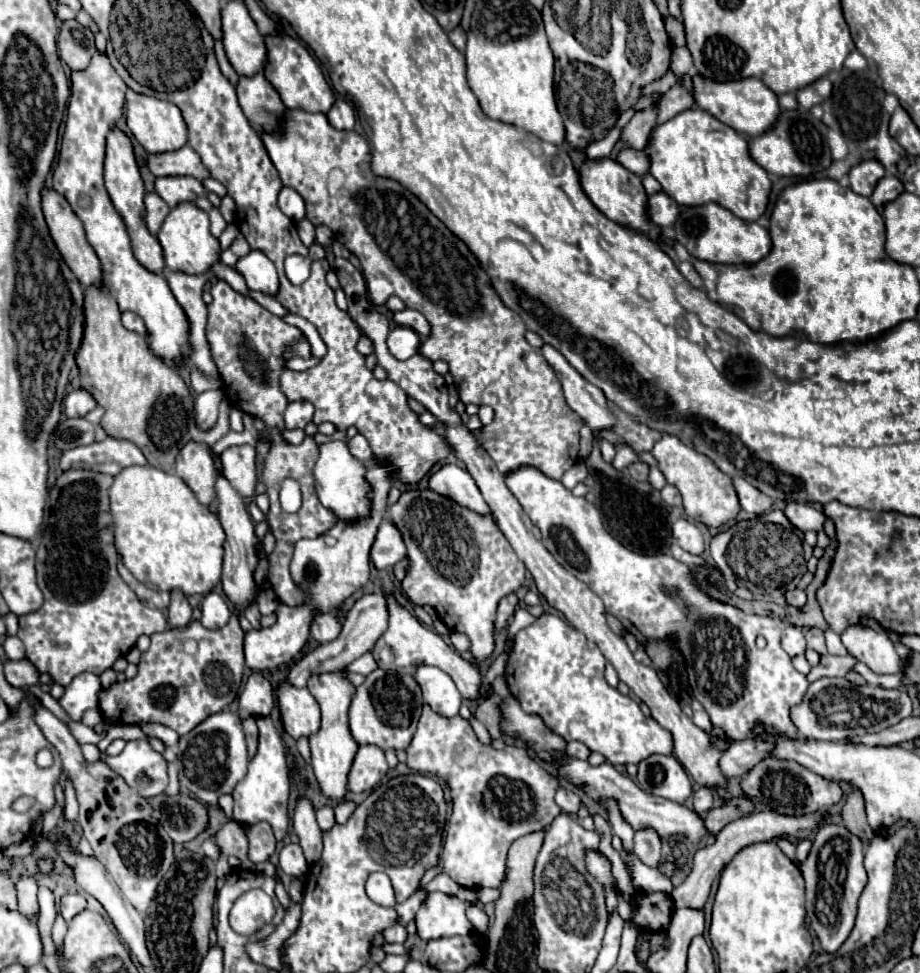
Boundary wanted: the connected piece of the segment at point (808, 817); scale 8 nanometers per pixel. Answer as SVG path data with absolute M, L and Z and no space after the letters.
M762 810L756 814L750 814L746 818L734 820L732 824L724 826L718 836L716 842L712 846L704 846L696 852L694 856L694 866L692 872L688 874L688 878L676 886L670 894L674 908L694 908L694 910L702 910L706 900L708 900L708 892L712 886L712 880L722 872L722 868L746 846L750 844L758 844L758 842L770 842L776 838L810 838L814 834L814 830L818 828L818 824L822 820L826 820L828 814L826 812L816 812L816 814L804 814L804 816L784 816L784 814L776 814L774 810Z

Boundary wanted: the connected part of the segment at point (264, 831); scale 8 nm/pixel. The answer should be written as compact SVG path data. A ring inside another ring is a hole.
M258 822L256 826L252 826L248 832L248 840L250 840L248 856L254 864L266 862L276 852L276 838L268 822Z

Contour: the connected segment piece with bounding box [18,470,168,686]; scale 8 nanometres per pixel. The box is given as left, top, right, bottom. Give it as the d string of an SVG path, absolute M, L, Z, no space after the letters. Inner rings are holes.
M66 470L50 490L54 522L48 522L44 536L40 540L40 548L36 552L36 576L38 588L44 592L44 604L38 612L20 616L18 638L26 646L26 658L40 672L48 672L60 686L68 686L74 680L74 676L82 672L102 674L120 656L128 654L128 650L136 644L138 636L150 636L154 632L162 632L168 628L164 612L150 610L148 606L144 606L116 570L118 552L114 548L114 526L108 510L110 484L112 476L108 474L92 470Z

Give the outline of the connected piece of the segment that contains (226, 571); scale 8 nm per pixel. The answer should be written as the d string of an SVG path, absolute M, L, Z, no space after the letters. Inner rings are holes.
M218 470L216 478L216 516L226 532L226 540L222 544L224 548L224 568L222 568L222 584L226 596L242 610L252 602L256 596L256 584L254 584L254 568L258 564L258 554L256 554L256 544L258 538L254 534L254 522L246 510L246 504L242 496L232 488L232 484L224 478L224 474Z

